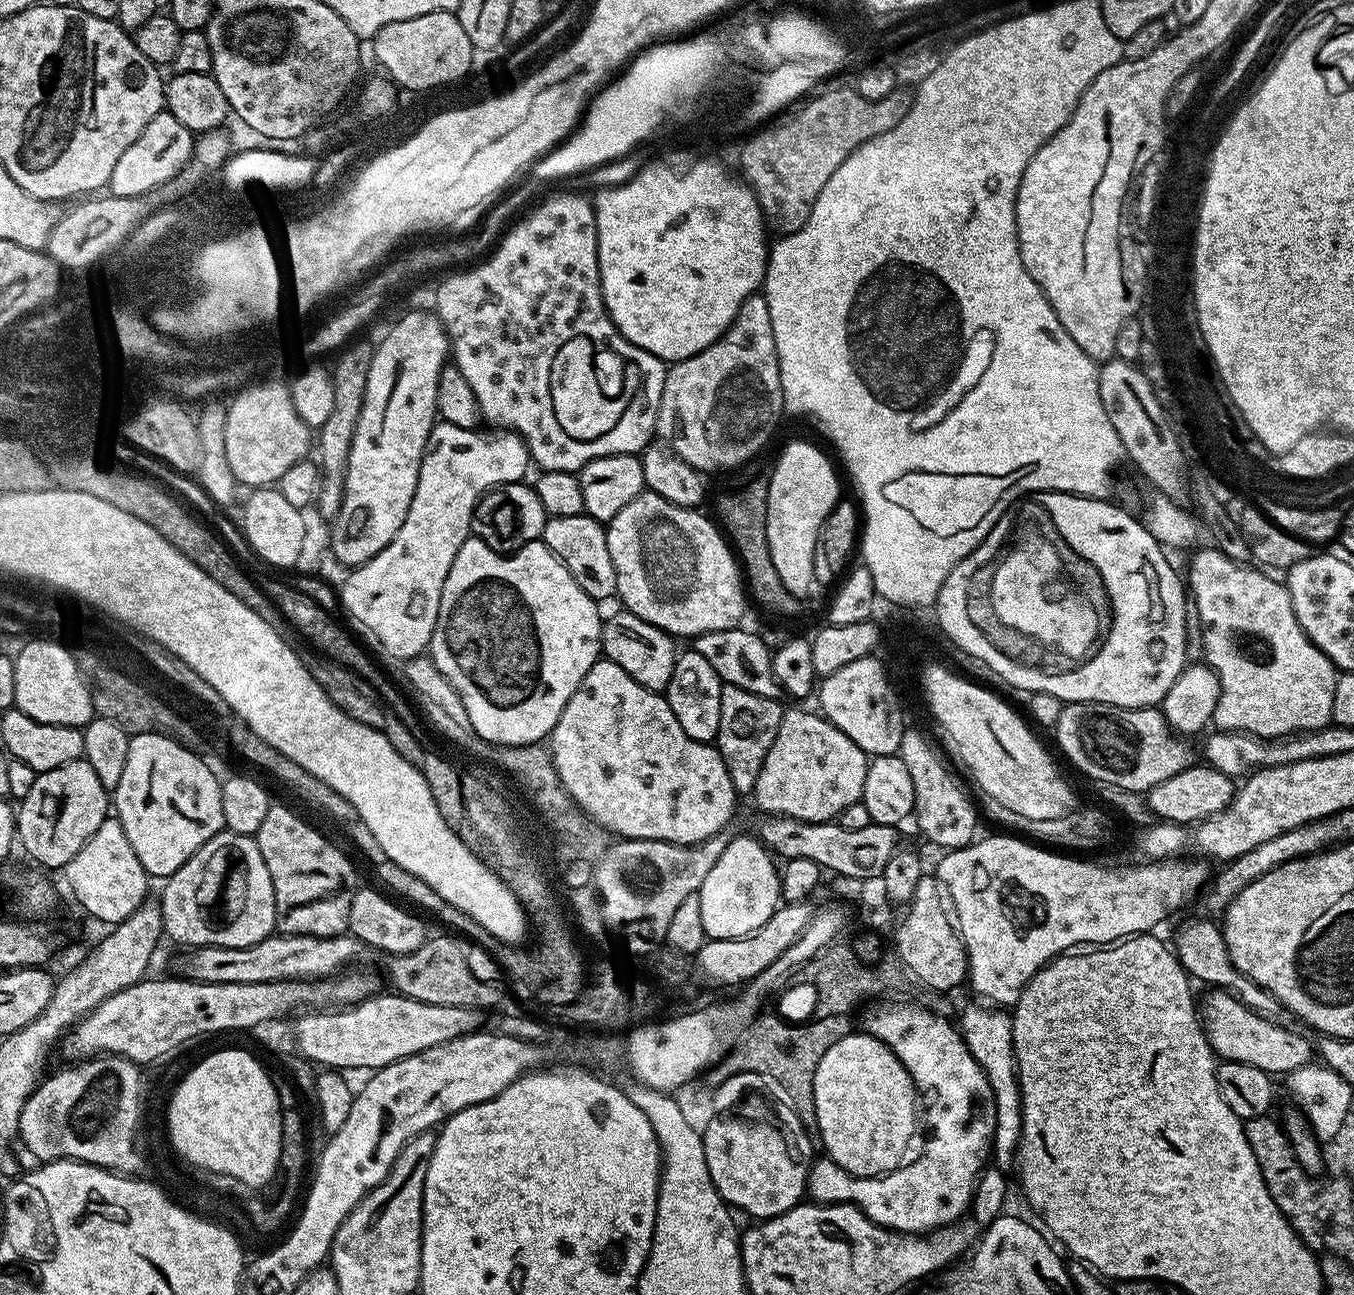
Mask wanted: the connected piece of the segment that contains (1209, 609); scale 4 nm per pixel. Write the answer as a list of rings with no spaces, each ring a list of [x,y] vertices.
[[[1209,546],[1193,554],[1188,576],[1186,572],[1186,588],[1197,600],[1204,660],[1220,680],[1220,697],[1211,723],[1229,734],[1275,740],[1302,732],[1317,732],[1332,724],[1338,670],[1330,658],[1310,642],[1302,626],[1298,626],[1287,587],[1267,575],[1271,576],[1259,567],[1239,564],[1215,546]]]

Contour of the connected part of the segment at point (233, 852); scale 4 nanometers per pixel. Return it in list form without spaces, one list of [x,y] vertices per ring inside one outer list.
[[[221,830],[198,849],[173,876],[167,877],[164,896],[159,897],[164,915],[164,931],[184,946],[222,946],[241,948],[254,946],[277,931],[276,899],[274,882],[270,882],[270,870],[262,862],[262,850],[258,850],[255,839],[237,832]]]

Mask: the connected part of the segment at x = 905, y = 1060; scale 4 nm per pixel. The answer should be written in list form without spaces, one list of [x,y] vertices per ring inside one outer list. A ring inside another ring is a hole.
[[[876,1002],[867,1009],[868,1013],[864,1016],[863,1031],[869,1036],[878,1038],[884,1045],[898,1058],[898,1062],[902,1062],[902,1066],[906,1066],[906,1070],[910,1074],[910,1078],[914,1082],[919,1099],[922,1101],[922,1120],[933,1128],[932,1137],[928,1140],[928,1145],[924,1148],[924,1153],[917,1158],[916,1161],[905,1162],[889,1172],[887,1176],[852,1176],[846,1170],[842,1170],[842,1166],[838,1166],[833,1160],[827,1158],[813,1159],[812,1169],[808,1171],[807,1195],[818,1204],[853,1204],[856,1208],[860,1208],[868,1215],[875,1224],[880,1224],[884,1228],[892,1228],[895,1232],[903,1232],[905,1234],[927,1234],[935,1232],[938,1228],[949,1227],[961,1219],[960,1216],[969,1211],[972,1207],[972,1195],[976,1192],[976,1182],[980,1179],[980,1173],[986,1167],[986,1161],[990,1156],[992,1147],[992,1135],[994,1134],[994,1126],[996,1125],[996,1103],[994,1102],[994,1094],[990,1090],[990,1082],[986,1078],[986,1074],[978,1066],[976,1059],[970,1054],[970,1050],[966,1046],[964,1037],[960,1035],[957,1025],[952,1024],[943,1015],[937,1014],[927,1008],[921,1008],[912,1002],[896,1002],[900,1004],[884,1004],[888,1002]]]

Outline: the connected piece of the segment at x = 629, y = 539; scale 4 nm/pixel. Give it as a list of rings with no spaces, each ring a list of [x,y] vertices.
[[[645,490],[641,492],[638,498],[634,498],[634,502],[629,502],[627,506],[622,506],[622,510],[618,510],[618,514],[614,514],[614,518],[607,521],[606,524],[606,546],[610,546],[610,558],[614,562],[616,596],[618,600],[624,603],[621,605],[627,611],[634,613],[638,618],[642,618],[654,626],[658,626],[673,638],[681,638],[680,636],[695,638],[702,634],[710,634],[714,630],[730,630],[737,627],[743,621],[740,619],[744,616],[746,588],[742,583],[742,569],[723,531],[713,521],[712,525],[702,513],[703,511],[694,508],[683,508],[674,502],[666,502],[666,498],[662,498],[657,492]]]

